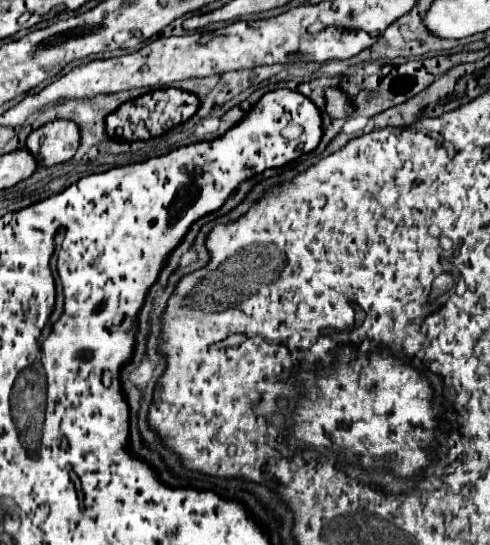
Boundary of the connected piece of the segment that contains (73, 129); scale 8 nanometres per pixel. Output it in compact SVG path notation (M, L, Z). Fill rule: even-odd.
M72 120L48 122L28 136L26 148L42 168L66 162L80 148L80 126Z

